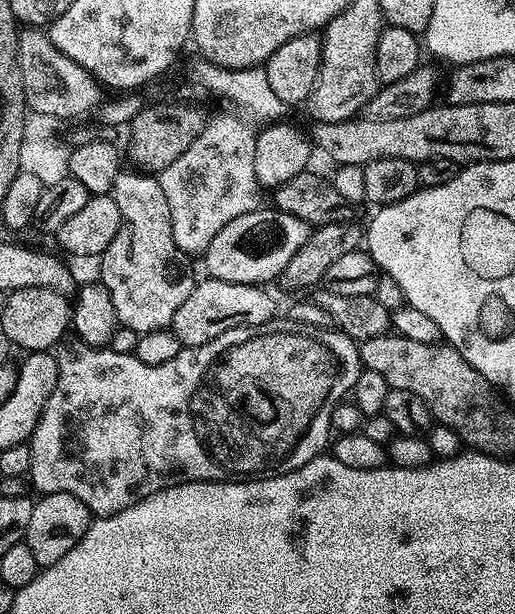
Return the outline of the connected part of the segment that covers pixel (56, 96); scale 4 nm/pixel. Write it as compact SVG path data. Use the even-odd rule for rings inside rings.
M25 27L20 30L20 58L23 73L23 91L26 93L28 108L43 115L84 118L102 100L102 86L75 59L67 59L59 47L41 27Z

